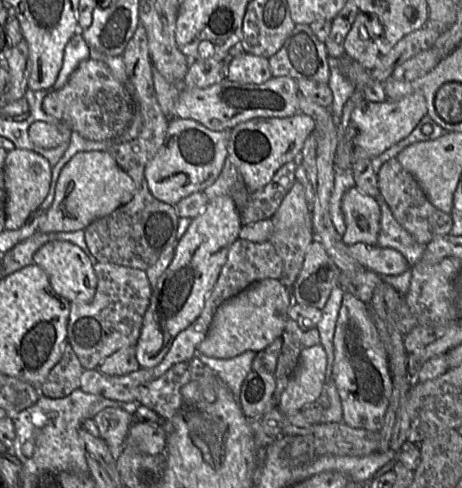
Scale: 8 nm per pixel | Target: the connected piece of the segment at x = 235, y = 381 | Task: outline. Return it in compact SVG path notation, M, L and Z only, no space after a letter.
M248 350L232 358L219 359L197 353L199 360L215 372L237 401L241 385L251 370L255 355L256 352Z

